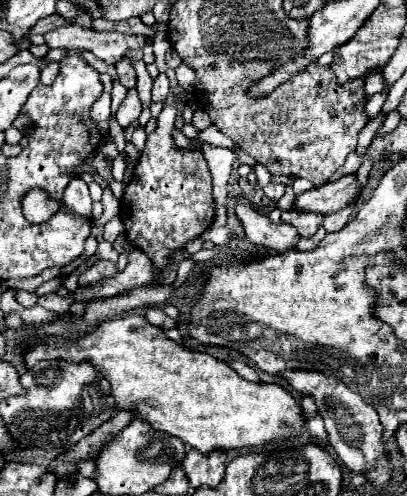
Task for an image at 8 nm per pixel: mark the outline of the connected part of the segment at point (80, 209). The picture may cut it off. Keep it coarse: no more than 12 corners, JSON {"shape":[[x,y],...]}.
{"shape":[[80,177],[68,183],[62,201],[74,213],[92,215],[88,185]]}

